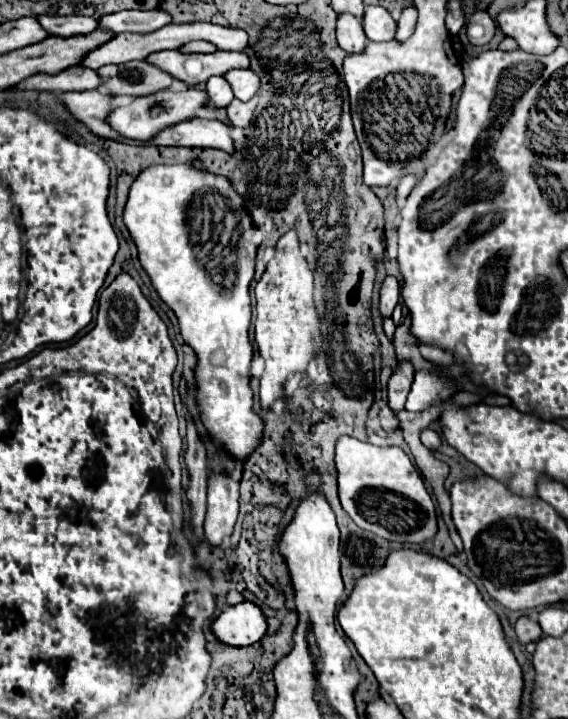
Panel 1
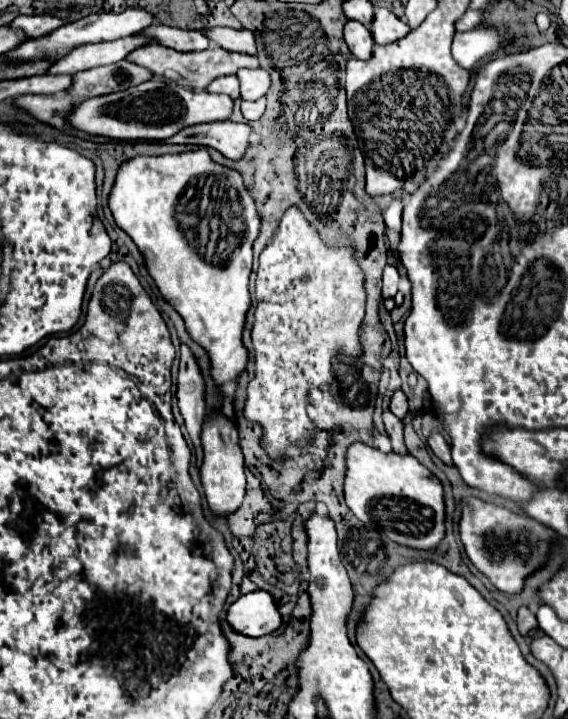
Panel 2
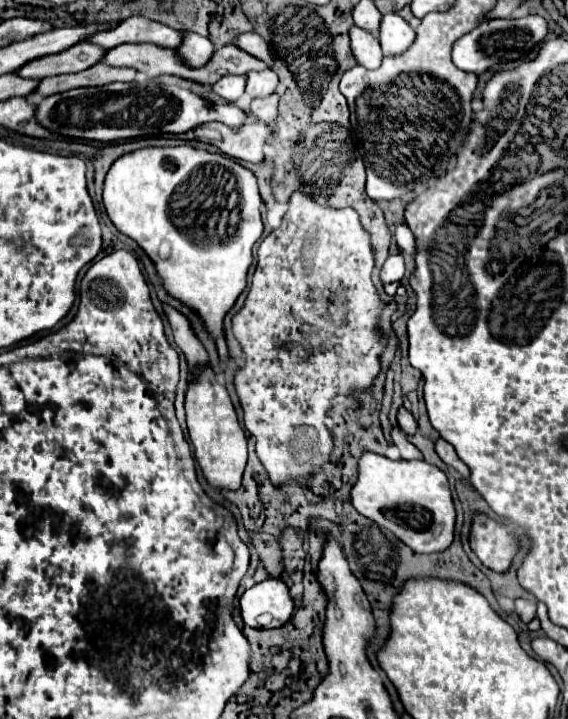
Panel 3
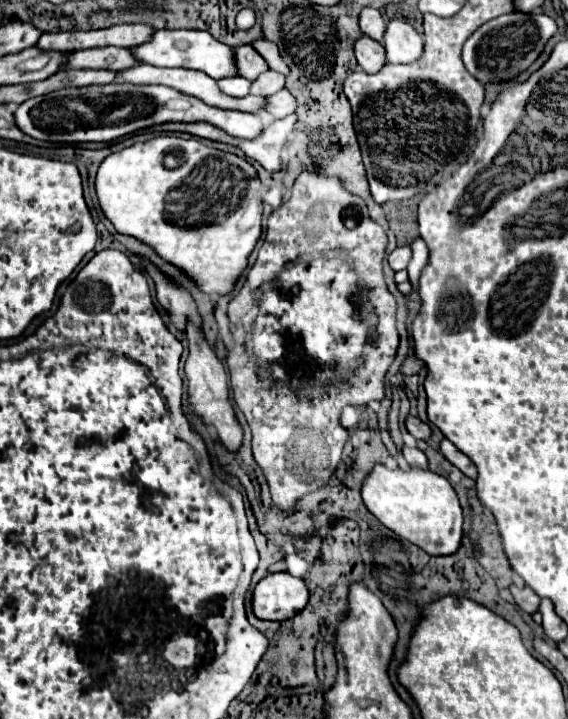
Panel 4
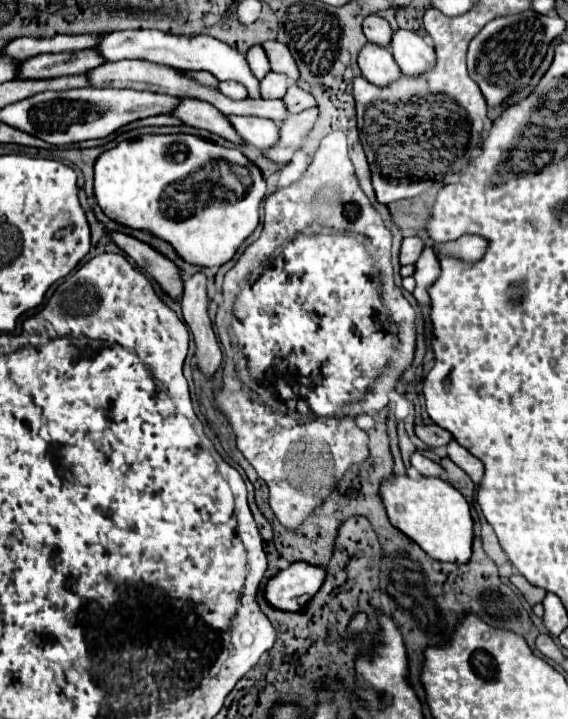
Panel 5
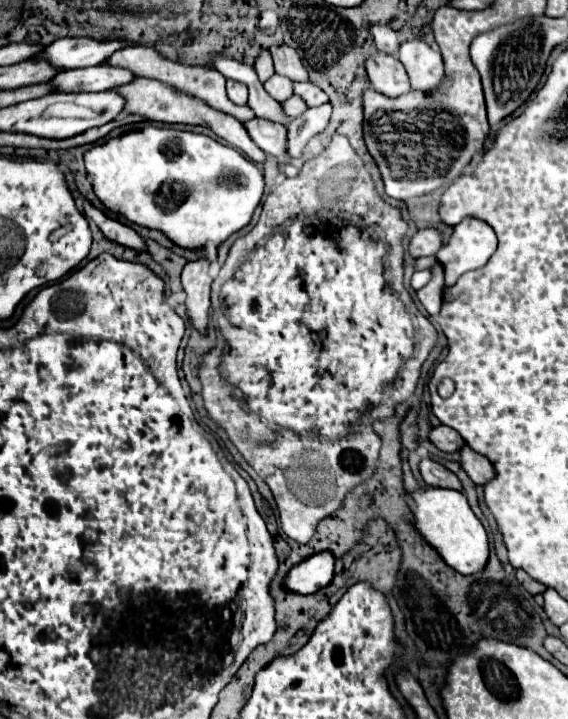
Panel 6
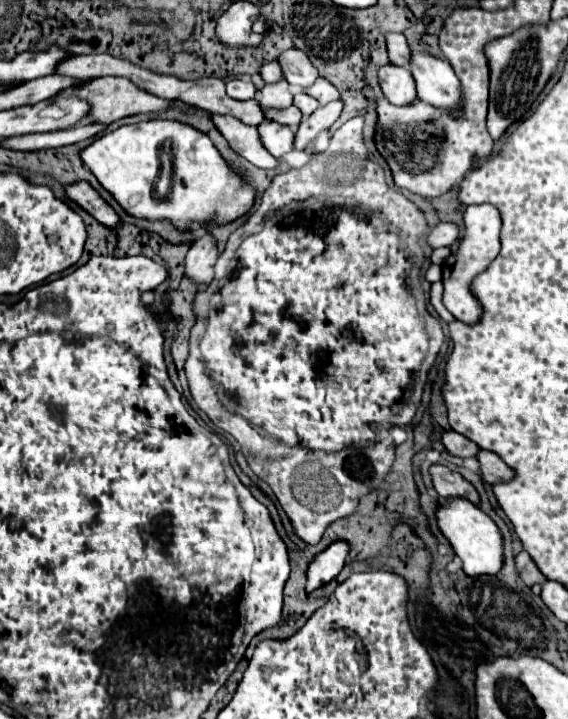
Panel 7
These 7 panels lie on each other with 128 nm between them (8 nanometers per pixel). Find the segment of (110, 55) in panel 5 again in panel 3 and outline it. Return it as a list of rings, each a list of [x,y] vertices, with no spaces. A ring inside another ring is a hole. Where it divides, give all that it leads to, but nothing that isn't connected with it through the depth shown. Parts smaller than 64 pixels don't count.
[[[182,32],[182,36],[184,44],[176,48],[176,56],[182,64],[188,64],[190,68],[202,68],[208,64],[208,60],[212,60],[216,48],[206,36],[200,36],[196,32]]]

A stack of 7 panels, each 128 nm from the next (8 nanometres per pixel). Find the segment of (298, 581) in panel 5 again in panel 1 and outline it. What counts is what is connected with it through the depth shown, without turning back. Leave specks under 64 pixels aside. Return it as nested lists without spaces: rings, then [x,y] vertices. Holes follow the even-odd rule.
[[[248,600],[230,606],[212,622],[216,638],[230,646],[250,646],[258,642],[266,630],[268,622],[262,608]]]

